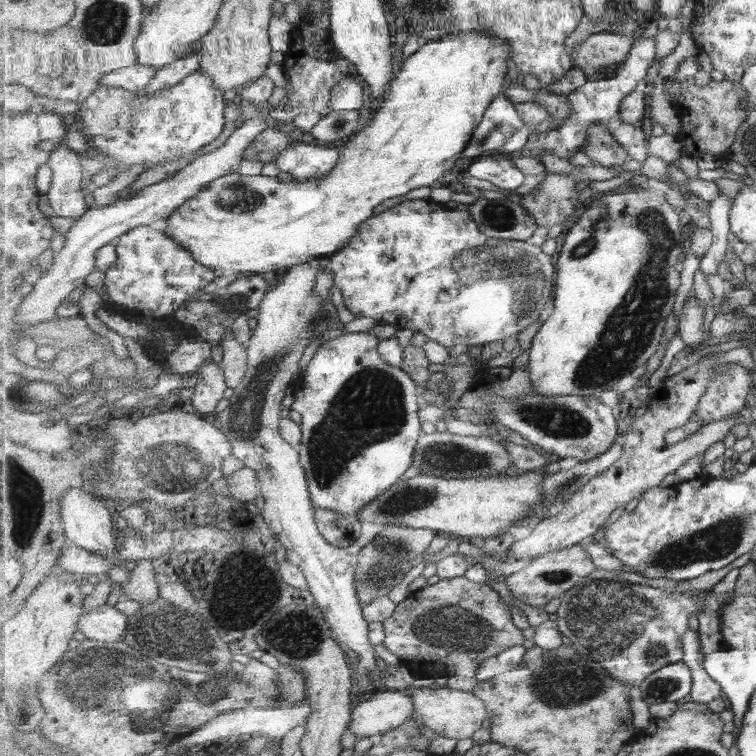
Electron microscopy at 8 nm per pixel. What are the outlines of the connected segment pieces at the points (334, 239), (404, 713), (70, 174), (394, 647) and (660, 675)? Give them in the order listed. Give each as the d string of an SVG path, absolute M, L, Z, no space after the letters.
M457 32L457 34L449 34L441 40L435 42L425 42L421 48L413 54L413 56L404 59L400 71L396 73L392 86L389 87L388 94L384 97L382 104L376 109L373 119L370 120L360 132L356 133L352 138L348 138L344 143L340 144L341 158L337 163L333 172L321 179L315 181L298 182L293 180L290 182L281 182L277 177L271 176L245 176L233 172L227 176L221 176L213 182L209 182L205 188L201 188L201 192L183 203L171 216L166 220L165 234L173 237L177 244L183 245L193 254L193 259L197 259L199 263L214 269L221 269L224 273L232 272L234 275L238 273L257 273L263 272L284 272L305 262L311 262L313 259L320 257L328 257L335 255L336 252L343 250L349 244L349 240L353 238L360 228L360 224L365 220L375 216L375 208L379 204L383 204L385 200L391 200L395 196L403 196L415 188L421 186L431 186L433 182L437 182L447 170L451 168L461 169L461 158L463 151L468 147L474 138L477 126L481 124L485 113L488 111L489 105L497 96L504 94L505 81L507 80L507 61L511 55L511 46L501 40L501 38L491 38L483 32Z
M377 689L371 699L355 704L351 712L351 724L347 729L356 739L368 737L375 740L399 728L410 720L415 712L412 695L401 691L385 692Z
M68 146L57 148L48 160L49 166L53 170L54 179L49 192L46 194L50 201L50 206L54 214L60 217L78 219L89 210L83 189L81 189L81 180L87 176L80 164L80 157L77 151L71 150Z
M466 576L440 579L435 584L426 585L411 593L398 604L393 616L382 622L385 633L382 644L396 655L402 665L409 668L415 677L475 677L485 659L497 656L509 647L523 644L525 636L522 628L513 622L514 613L516 612L513 611L513 607L505 604L499 592L489 583L479 584Z
M681 661L677 664L668 664L648 676L641 682L637 694L648 704L682 702L691 694L691 686L691 668Z

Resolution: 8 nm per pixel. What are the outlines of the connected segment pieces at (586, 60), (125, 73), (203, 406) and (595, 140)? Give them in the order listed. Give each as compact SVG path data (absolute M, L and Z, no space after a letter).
M600 32L575 45L570 56L574 66L584 72L586 78L595 71L611 68L629 58L634 45L633 38L621 33Z
M137 63L135 66L127 67L121 70L107 74L101 80L101 84L121 87L129 91L139 91L147 88L153 76L157 74L157 69L151 65Z
M207 360L196 373L198 382L194 386L194 395L187 406L200 416L211 418L217 404L223 400L223 392L229 388L221 365L215 360Z
M593 124L588 131L585 150L594 164L603 166L623 166L631 158L627 149L611 135L609 128L603 124Z

